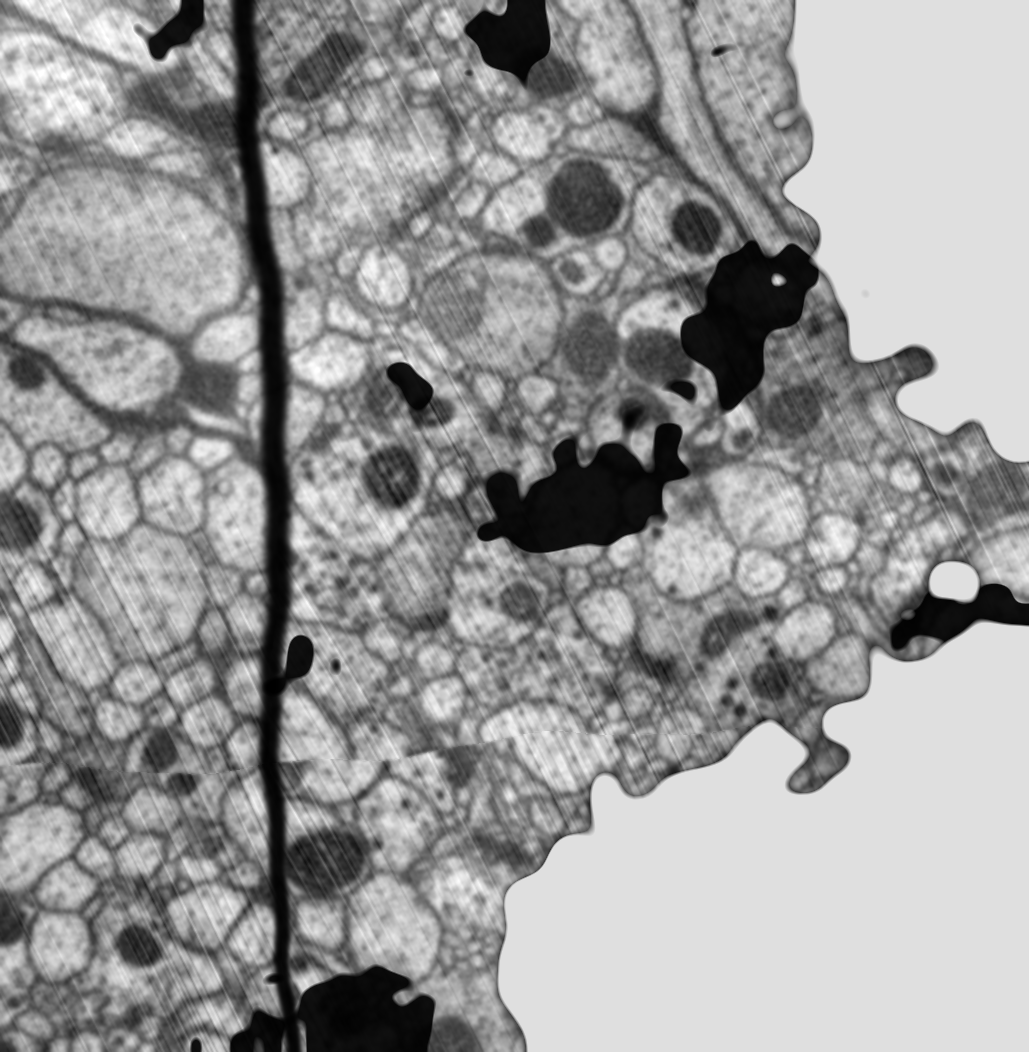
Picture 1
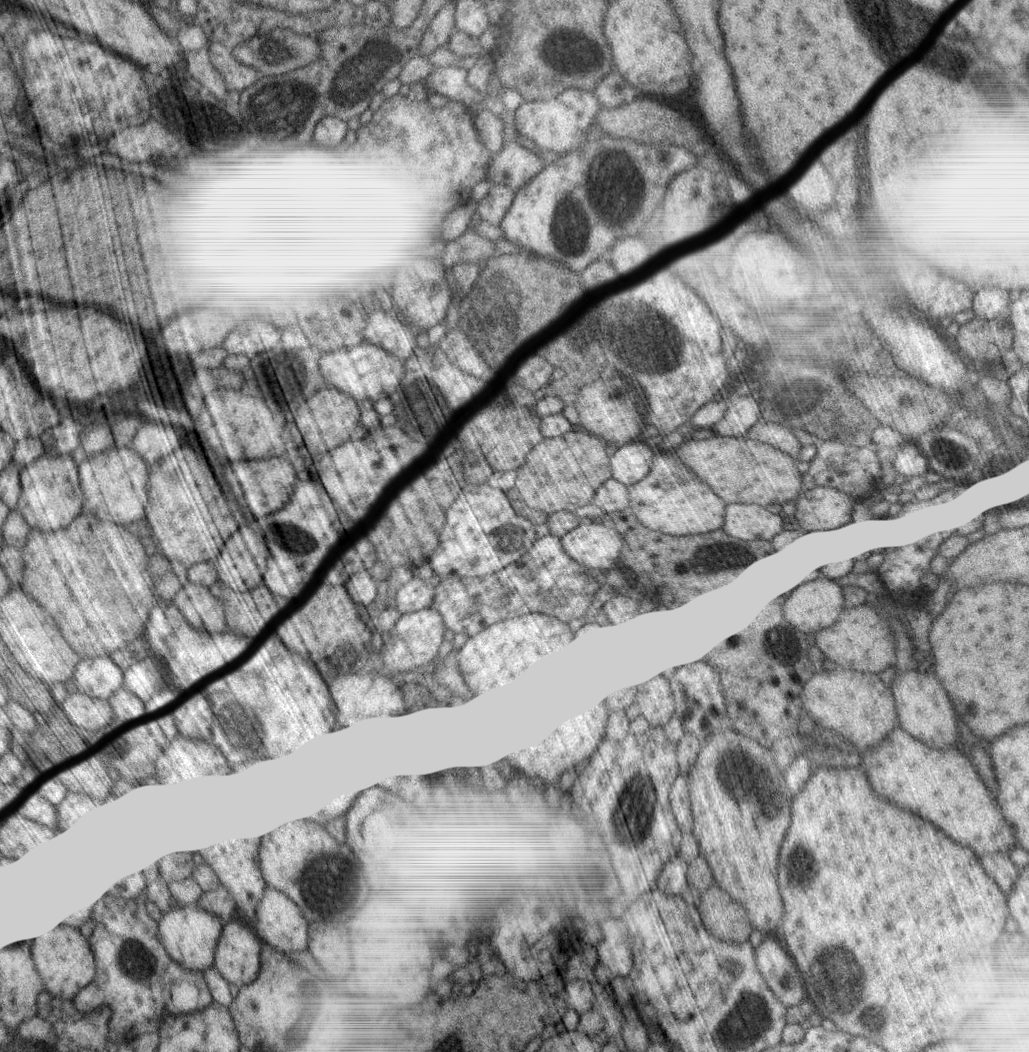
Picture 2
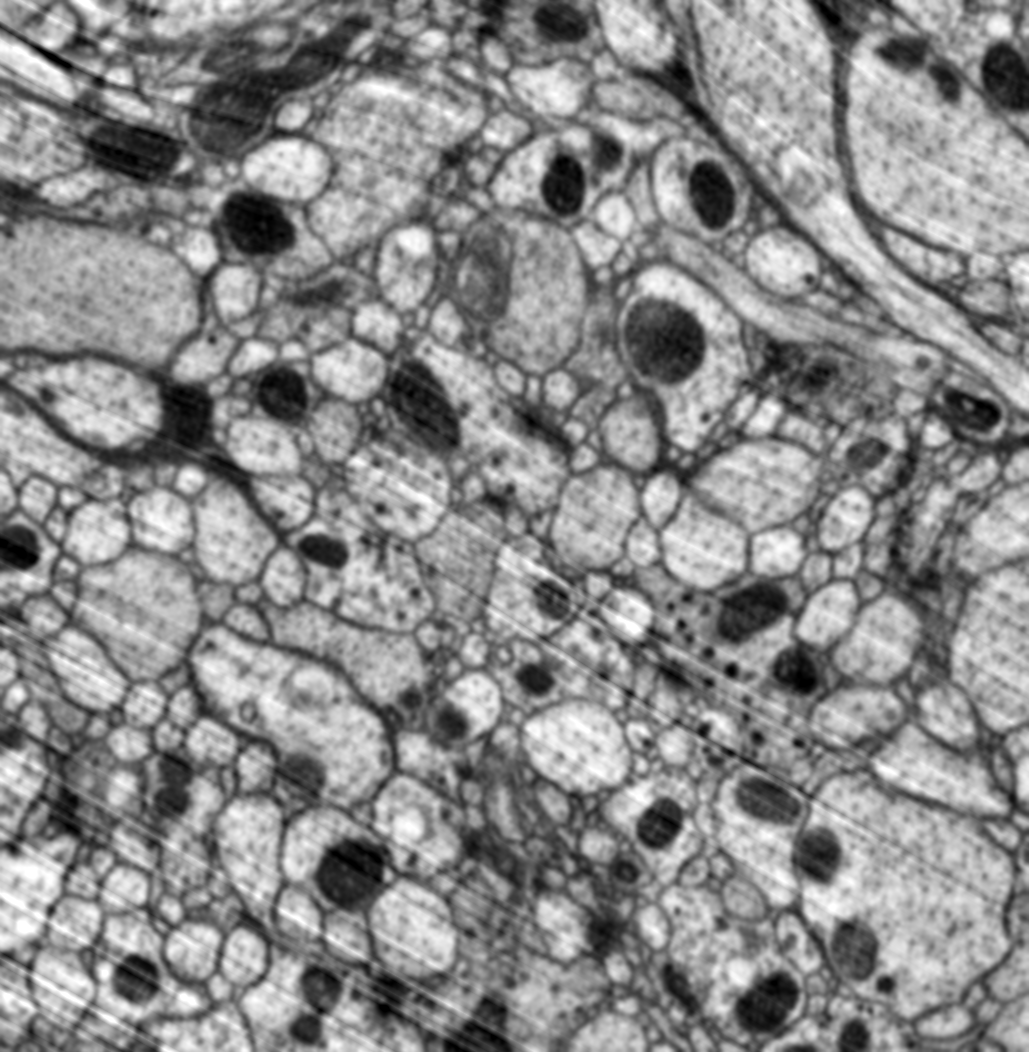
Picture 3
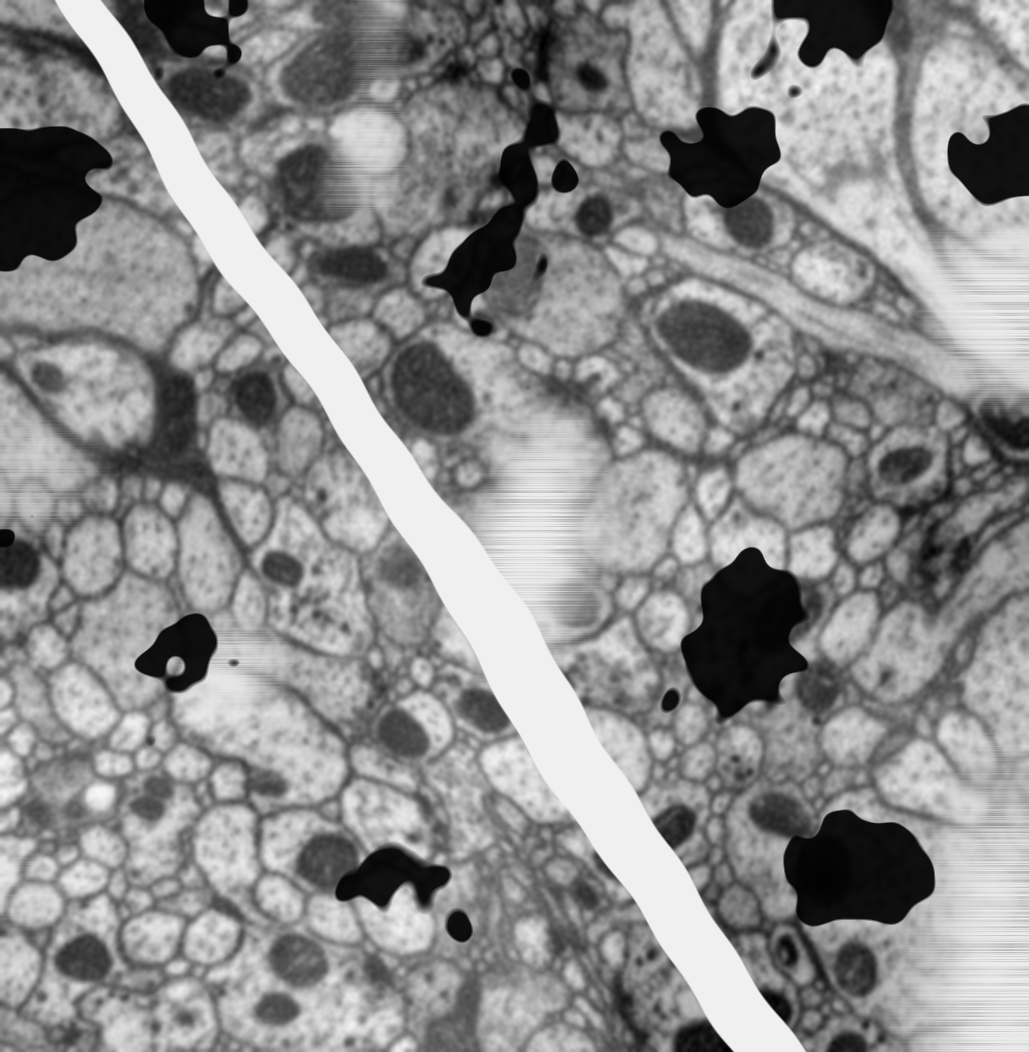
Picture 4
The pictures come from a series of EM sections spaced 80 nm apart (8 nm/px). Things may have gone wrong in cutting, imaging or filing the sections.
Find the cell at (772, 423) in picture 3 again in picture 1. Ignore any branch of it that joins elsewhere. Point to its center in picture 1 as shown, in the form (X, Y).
(741, 429)

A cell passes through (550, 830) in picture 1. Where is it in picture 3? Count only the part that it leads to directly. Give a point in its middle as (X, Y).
(557, 807)

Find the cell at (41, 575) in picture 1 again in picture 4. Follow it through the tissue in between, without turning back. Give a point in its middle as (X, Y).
(48, 647)

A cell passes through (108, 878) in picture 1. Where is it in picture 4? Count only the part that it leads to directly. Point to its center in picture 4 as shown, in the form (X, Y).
(39, 868)

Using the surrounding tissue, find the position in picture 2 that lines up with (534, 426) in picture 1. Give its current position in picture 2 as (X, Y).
(527, 401)

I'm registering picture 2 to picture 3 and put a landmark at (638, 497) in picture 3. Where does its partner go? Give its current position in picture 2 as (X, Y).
(611, 462)

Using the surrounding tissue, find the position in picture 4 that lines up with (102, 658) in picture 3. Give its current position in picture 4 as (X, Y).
(97, 686)

